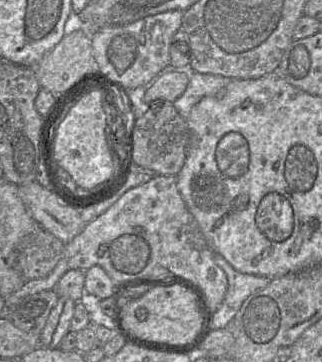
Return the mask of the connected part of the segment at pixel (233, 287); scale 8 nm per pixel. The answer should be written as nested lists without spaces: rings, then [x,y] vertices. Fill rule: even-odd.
[[[214,253],[214,262],[225,272],[227,277],[224,303],[235,310],[239,310],[251,294],[265,288],[270,282],[267,277],[237,271],[219,253]]]

